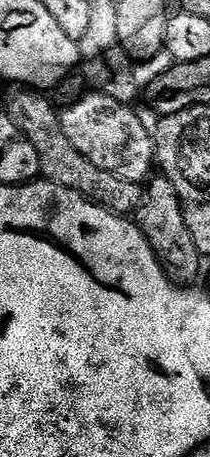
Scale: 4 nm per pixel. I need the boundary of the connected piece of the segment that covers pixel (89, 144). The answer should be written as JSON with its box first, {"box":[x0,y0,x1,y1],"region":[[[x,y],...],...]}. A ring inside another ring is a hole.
{"box":[60,91,155,185],"region":[[[94,91],[60,113],[61,132],[99,170],[107,170],[127,182],[140,185],[155,168],[155,140],[128,104]]]}

